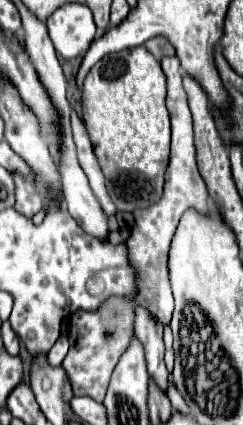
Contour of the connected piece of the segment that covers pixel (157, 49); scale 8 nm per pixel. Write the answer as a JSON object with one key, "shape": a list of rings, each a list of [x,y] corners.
{"shape":[[[162,36],[148,40],[148,42],[144,44],[144,48],[146,48],[148,52],[152,52],[156,60],[162,60],[164,56],[174,56],[174,48],[170,48],[170,42],[168,42],[166,38],[162,38]]]}

